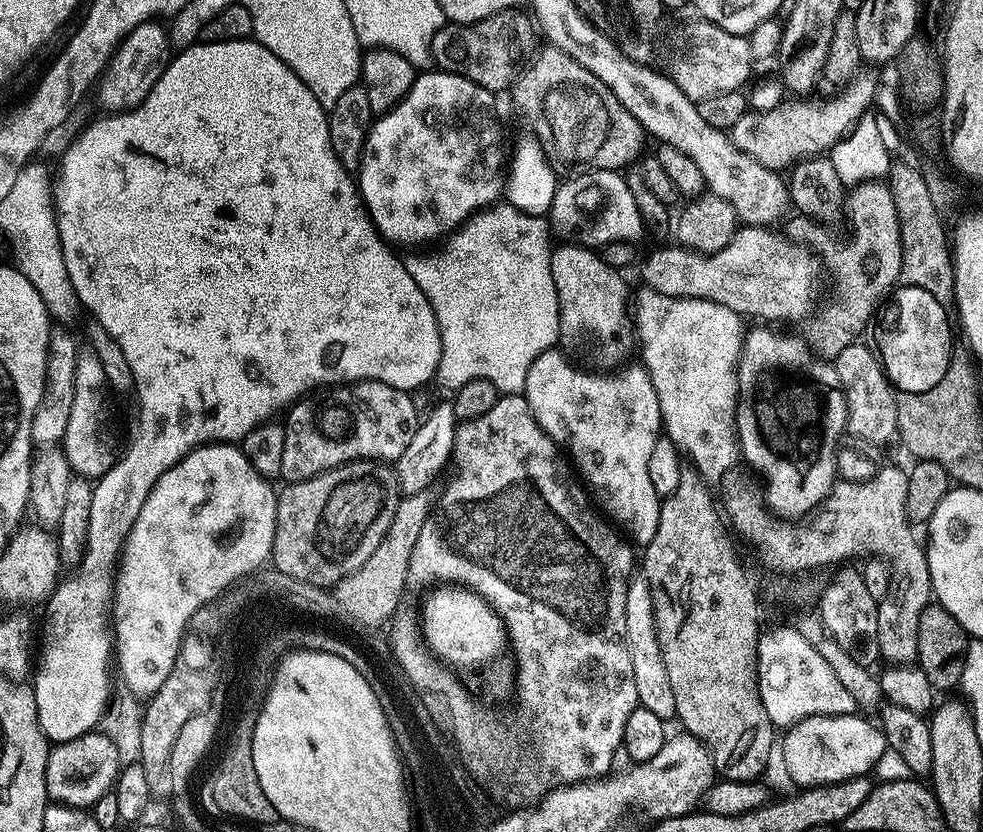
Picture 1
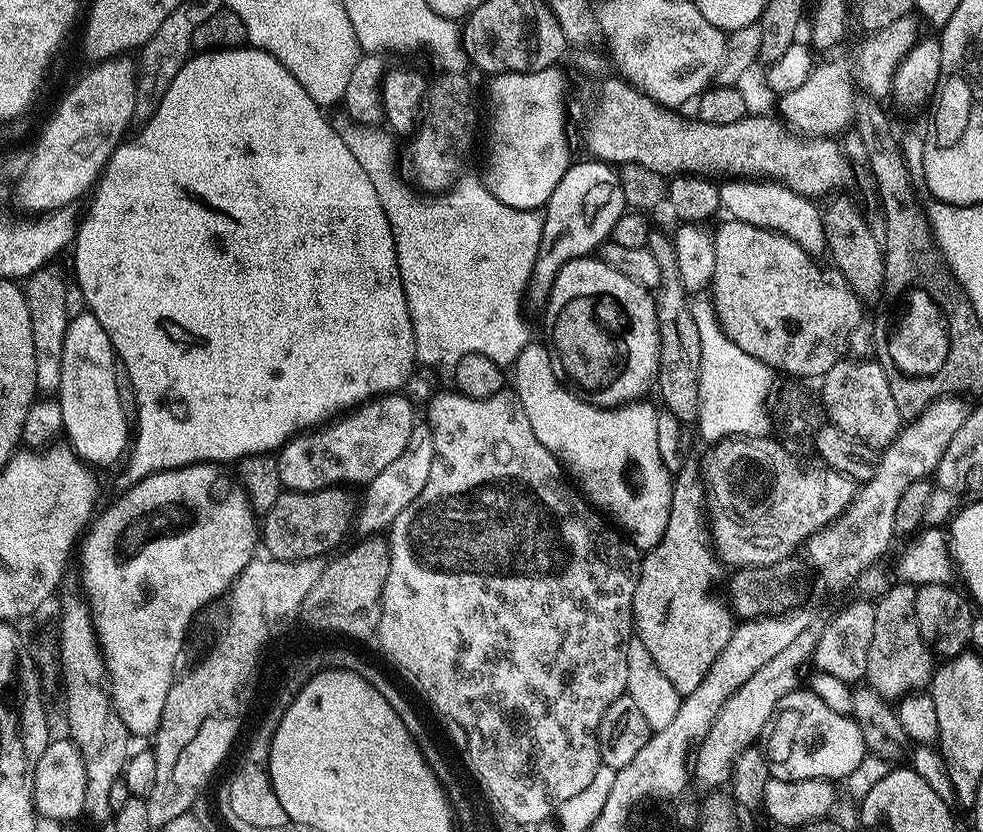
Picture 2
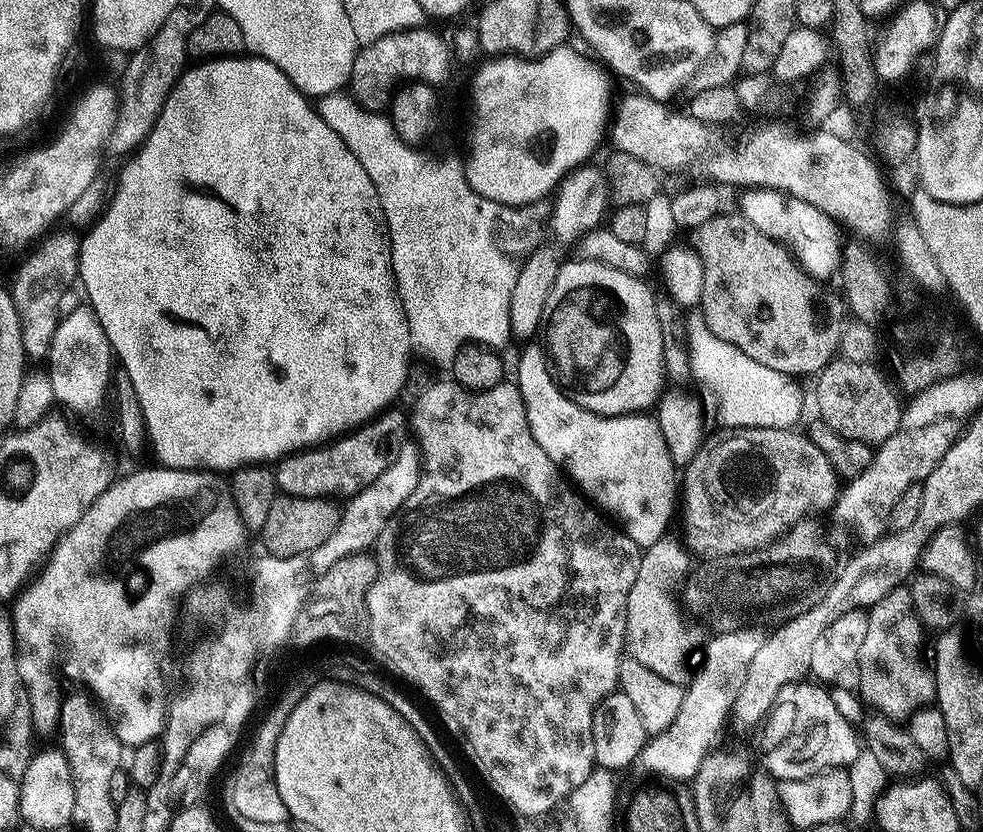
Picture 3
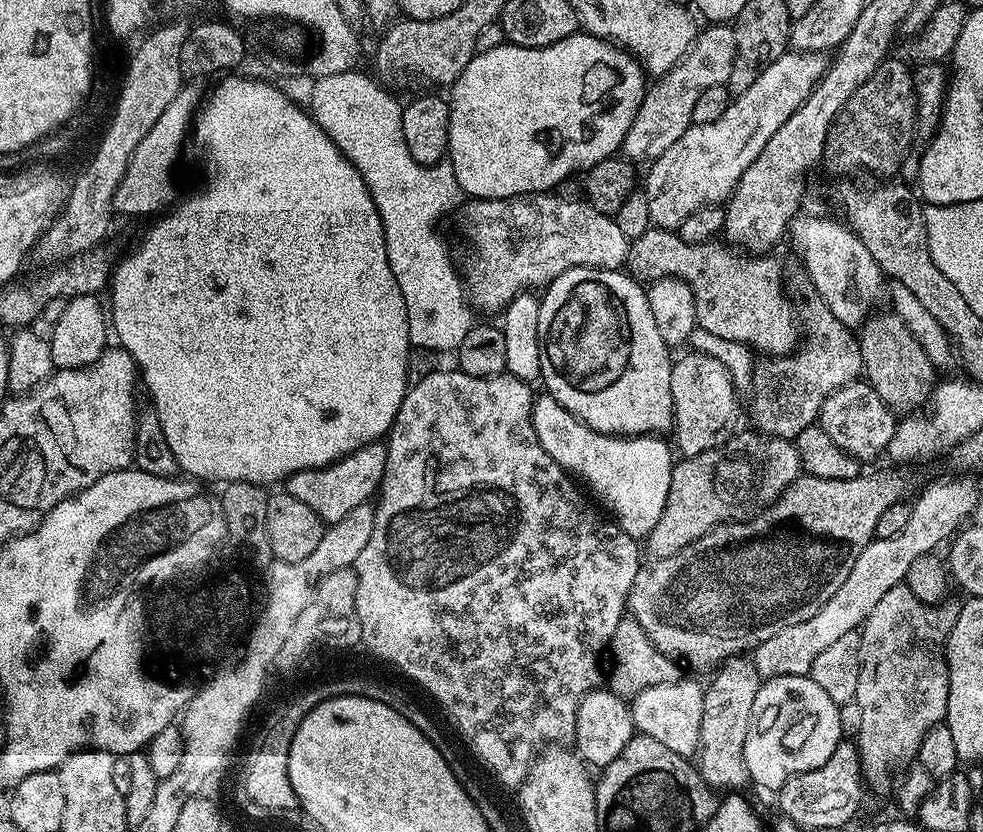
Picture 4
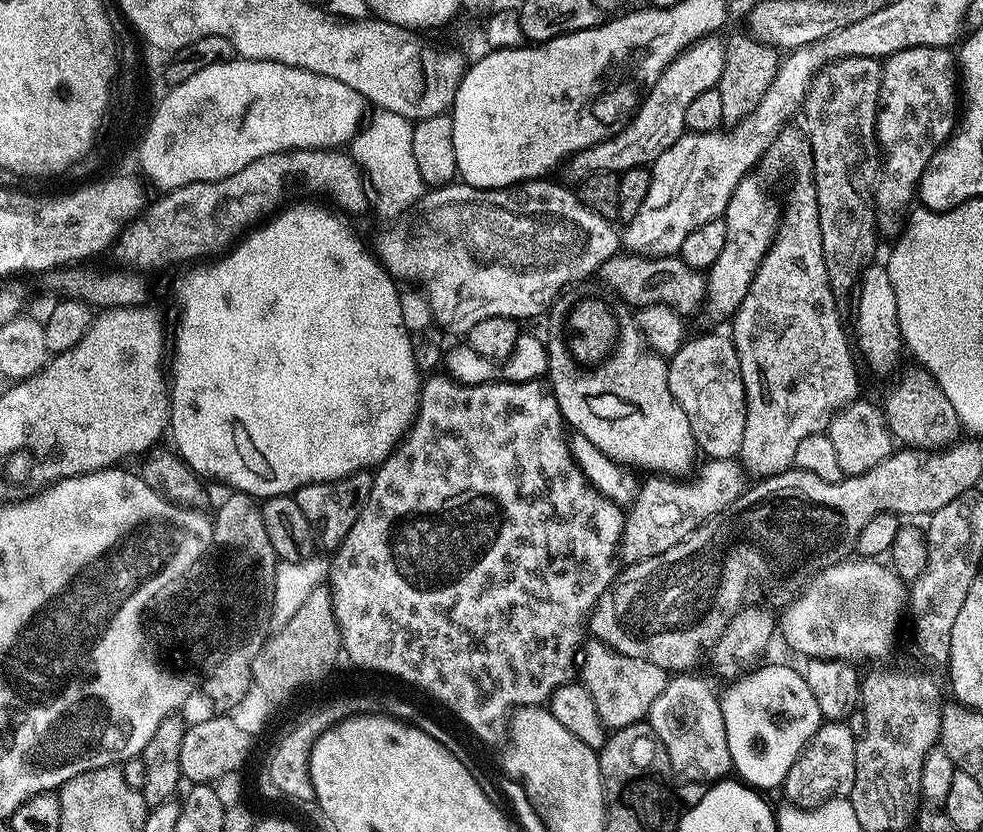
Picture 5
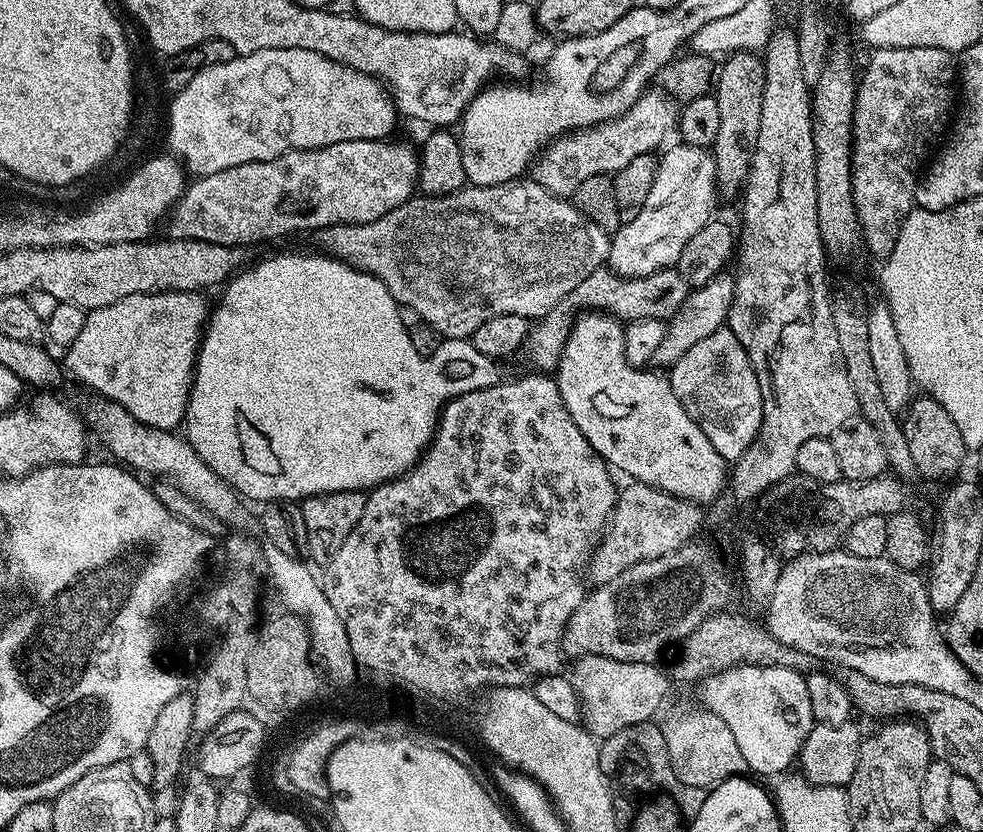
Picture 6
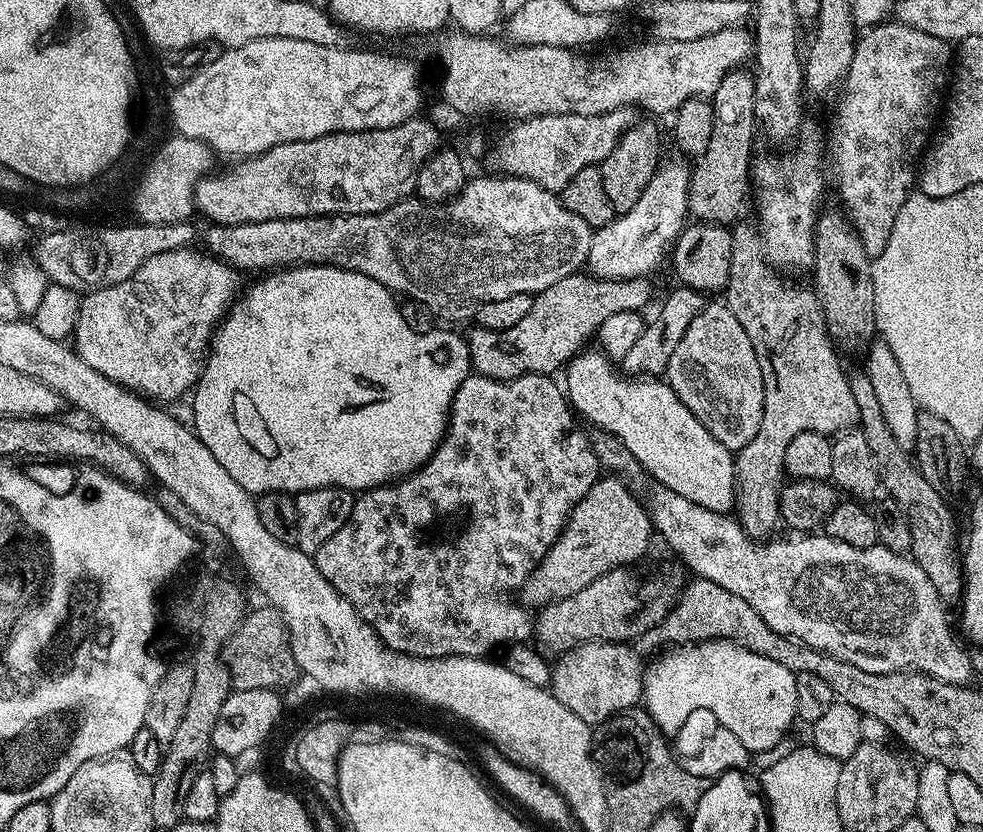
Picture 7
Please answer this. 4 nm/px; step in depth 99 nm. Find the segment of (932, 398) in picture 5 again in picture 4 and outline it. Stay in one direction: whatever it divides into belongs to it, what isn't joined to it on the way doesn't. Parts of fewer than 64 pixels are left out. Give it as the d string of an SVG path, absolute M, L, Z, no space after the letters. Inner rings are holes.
M895 310L887 311L877 311L869 315L859 329L863 375L868 383L874 386L874 390L878 390L878 398L886 402L891 412L915 414L921 411L931 398L932 390L938 383L938 369L930 362L926 350L922 350L914 334L910 334L899 314Z

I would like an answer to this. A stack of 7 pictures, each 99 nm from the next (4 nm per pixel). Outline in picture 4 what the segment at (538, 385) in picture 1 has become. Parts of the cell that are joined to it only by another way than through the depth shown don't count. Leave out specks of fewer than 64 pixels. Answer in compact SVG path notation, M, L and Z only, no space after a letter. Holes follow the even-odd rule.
M541 394L537 395L535 399L532 401L532 421L534 422L534 432L538 434L538 442L542 446L542 450L546 450L546 454L550 454L550 458L554 458L554 462L558 462L558 466L563 468L565 472L568 473L569 476L575 478L577 481L585 480L586 483L589 484L590 487L596 491L595 499L605 504L603 507L607 509L609 513L614 517L616 521L616 525L622 529L626 534L630 534L632 537L636 539L636 541L640 542L647 538L648 535L652 533L654 530L654 526L658 526L658 518L662 518L662 514L666 510L666 498L670 494L670 478L672 477L672 465L674 463L674 452L670 447L668 449L667 439L661 438L656 434L649 434L646 436L607 436L606 434L602 434L601 432L595 432L590 426L586 426L583 424L581 420L577 418L574 414L570 414L567 410L555 400L554 397Z

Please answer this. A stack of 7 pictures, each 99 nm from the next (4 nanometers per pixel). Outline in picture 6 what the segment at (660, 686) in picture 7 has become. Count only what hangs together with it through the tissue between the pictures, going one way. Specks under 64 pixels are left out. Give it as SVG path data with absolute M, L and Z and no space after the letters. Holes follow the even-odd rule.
M737 664L712 673L702 687L703 703L730 726L749 773L779 777L791 769L788 767L799 757L814 723L808 682L801 673L761 664Z

